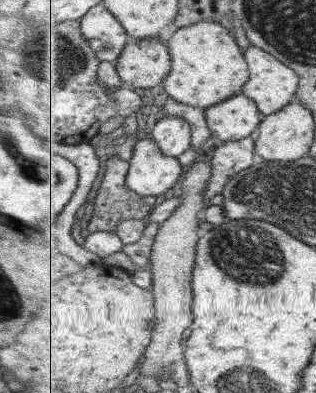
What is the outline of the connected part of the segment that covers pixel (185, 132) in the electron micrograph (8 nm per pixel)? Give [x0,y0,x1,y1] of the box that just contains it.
[151,117,192,157]

